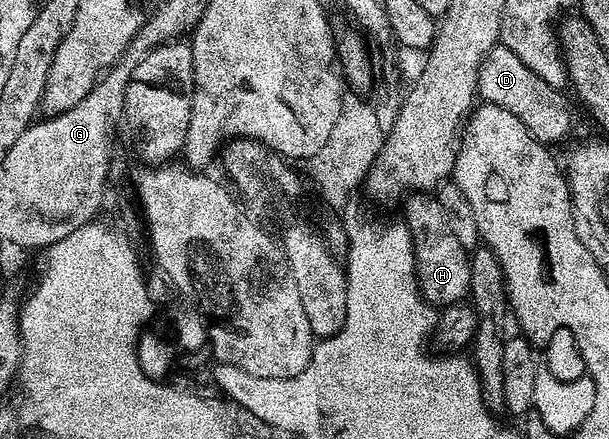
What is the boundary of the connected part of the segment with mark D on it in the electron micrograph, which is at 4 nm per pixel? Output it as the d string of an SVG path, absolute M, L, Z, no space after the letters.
M496 44L492 51L482 60L478 72L478 97L487 105L504 107L504 111L512 111L524 127L540 142L562 141L570 133L570 124L574 117L570 114L570 105L566 102L567 94L561 89L552 87L531 71L520 55L516 55L504 44Z

